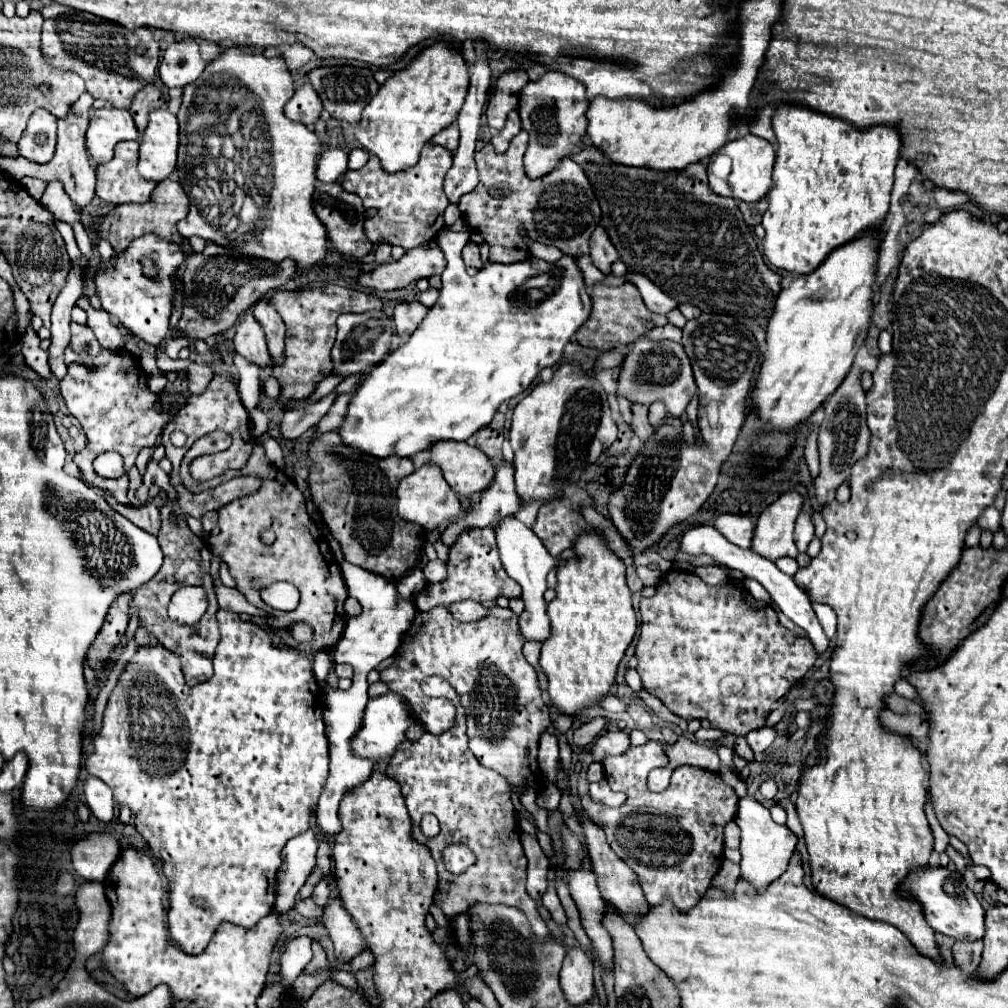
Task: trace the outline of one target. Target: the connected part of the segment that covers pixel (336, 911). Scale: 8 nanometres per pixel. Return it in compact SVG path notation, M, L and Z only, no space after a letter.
M331 899L323 913L323 923L329 929L329 935L335 943L335 957L341 963L349 963L357 953L365 949L365 939L347 913L339 899Z

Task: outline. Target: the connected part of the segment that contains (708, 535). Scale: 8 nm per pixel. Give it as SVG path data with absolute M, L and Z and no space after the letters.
M707 525L689 529L689 531L685 533L685 535L683 535L683 541L681 541L681 551L689 553L689 555L709 555L709 557L713 557L715 561L719 561L721 565L731 567L731 569L739 569L739 571L743 571L747 577L757 579L757 581L769 591L769 595L771 595L771 599L775 601L775 605L777 605L797 627L801 627L801 629L807 633L809 641L813 643L813 649L817 651L817 655L823 655L823 653L829 649L829 637L827 637L825 631L821 629L821 625L819 625L819 621L817 621L817 617L815 617L815 611L813 611L813 607L811 607L809 597L795 585L793 577L781 573L781 571L775 567L773 561L767 561L767 559L763 559L761 555L755 555L755 551L751 551L751 549L741 549L741 547L729 543L715 527L707 527Z

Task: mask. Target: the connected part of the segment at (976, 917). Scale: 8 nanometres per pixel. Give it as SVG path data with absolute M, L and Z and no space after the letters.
M945 867L915 869L903 881L903 893L921 901L923 915L937 933L949 935L955 941L977 941L985 937L985 909L957 871L951 873Z

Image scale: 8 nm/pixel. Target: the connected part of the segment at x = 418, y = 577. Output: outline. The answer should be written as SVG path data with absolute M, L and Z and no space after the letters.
M415 567L413 571L409 571L403 579L399 579L399 583L395 585L397 591L399 591L399 597L401 599L407 599L407 601L413 601L415 595L427 585L427 579L423 575L423 571L419 567Z

